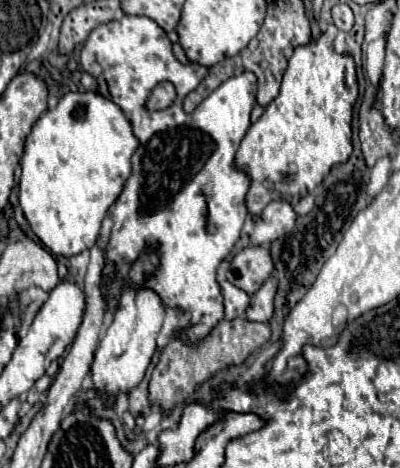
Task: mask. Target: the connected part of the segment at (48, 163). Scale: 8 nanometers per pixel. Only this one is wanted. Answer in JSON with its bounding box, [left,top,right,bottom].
[19,92,139,256]

